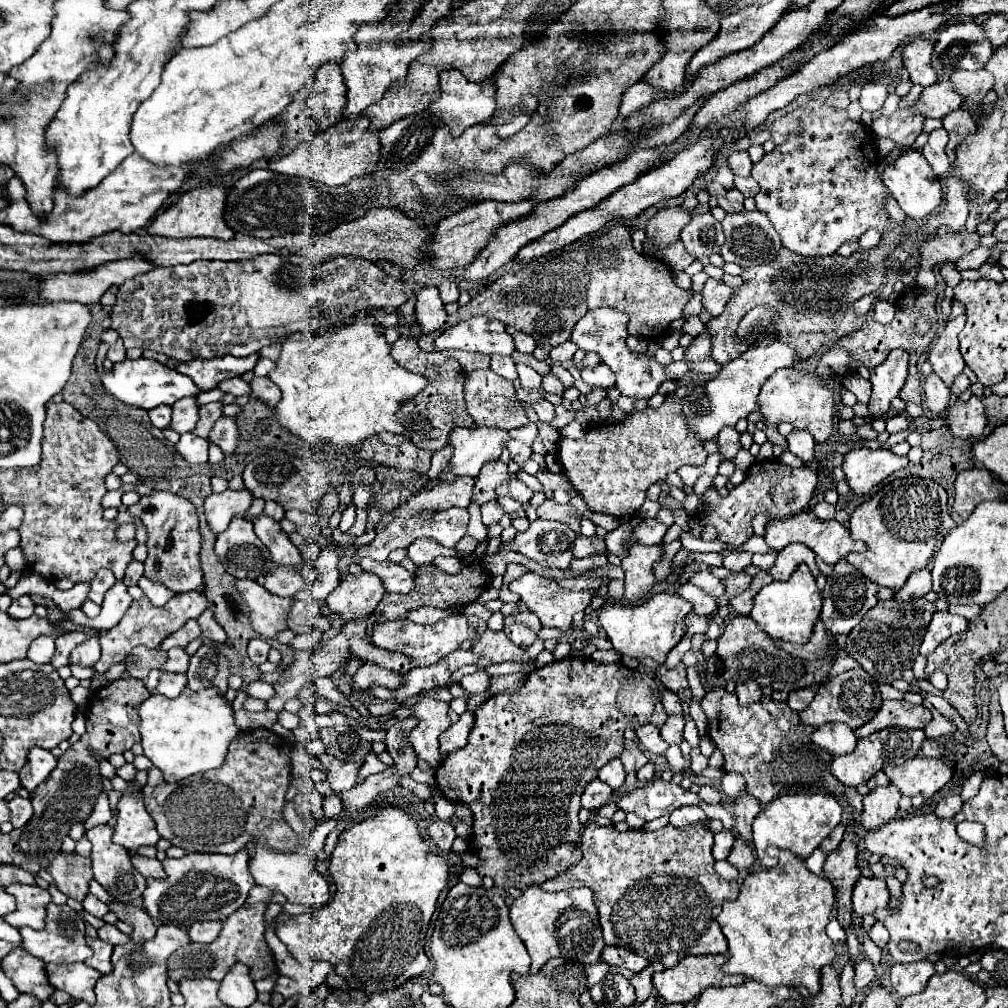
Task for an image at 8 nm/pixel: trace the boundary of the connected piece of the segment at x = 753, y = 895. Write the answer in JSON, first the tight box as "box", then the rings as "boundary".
{"box":[718,850,836,994],"boundary":[[[780,850],[780,862],[774,868],[748,874],[740,886],[740,896],[734,902],[724,902],[718,914],[718,924],[728,940],[728,962],[722,966],[726,974],[744,974],[766,986],[806,986],[810,994],[820,992],[820,968],[832,964],[836,952],[834,942],[826,934],[830,922],[830,910],[834,906],[834,886],[812,874],[806,868],[806,860],[798,858],[790,850]]]}

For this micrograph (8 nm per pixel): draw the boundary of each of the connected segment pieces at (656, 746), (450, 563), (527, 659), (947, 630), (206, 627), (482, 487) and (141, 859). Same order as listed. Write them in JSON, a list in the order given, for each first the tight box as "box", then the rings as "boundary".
[{"box":[636,724,668,754],"boundary":[[[644,724],[636,730],[636,736],[640,744],[650,752],[650,754],[664,754],[668,750],[668,742],[660,736],[660,730],[654,724]]]},{"box":[434,558,462,574],"boundary":[[[438,558],[434,560],[434,566],[446,574],[458,574],[462,568],[462,562],[458,558]]]},{"box":[472,628,536,670],"boundary":[[[487,628],[472,650],[490,658],[493,663],[517,661],[532,666],[532,670],[536,667],[535,660],[524,649],[513,644],[502,631],[495,632]]]},{"box":[920,612,968,656],"boundary":[[[936,612],[932,616],[932,622],[924,634],[922,646],[920,646],[920,654],[928,656],[940,642],[944,642],[946,638],[950,638],[952,634],[964,632],[968,626],[968,620],[964,616],[958,614],[950,614],[950,612]]]},{"box":[198,610,226,642],"boundary":[[[204,610],[198,618],[200,626],[202,626],[202,634],[208,638],[208,640],[214,640],[214,642],[224,642],[226,640],[226,632],[222,630],[222,626],[218,626],[214,614],[210,614],[210,610]]]},{"box":[472,460,510,504],"boundary":[[[500,460],[486,462],[486,466],[480,470],[480,474],[476,478],[472,500],[478,502],[478,504],[494,500],[496,488],[500,484],[506,484],[508,480],[510,480],[510,474],[508,474],[508,466],[506,464],[502,464]]]},{"box":[132,852,166,878],"boundary":[[[138,852],[132,854],[132,862],[136,866],[136,870],[144,876],[144,878],[164,878],[166,872],[162,868],[162,862],[158,858],[146,858]]]}]

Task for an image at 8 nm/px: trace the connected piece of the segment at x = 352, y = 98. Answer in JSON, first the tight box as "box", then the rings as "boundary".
{"box":[340,38,432,118],"boundary":[[[422,38],[418,42],[408,42],[408,44],[398,44],[398,42],[372,42],[356,52],[348,52],[340,64],[344,82],[346,82],[346,106],[344,106],[344,118],[356,114],[360,116],[370,104],[380,102],[382,94],[398,80],[404,80],[410,68],[410,62],[418,58],[420,54],[428,52],[432,46],[430,38]]]}

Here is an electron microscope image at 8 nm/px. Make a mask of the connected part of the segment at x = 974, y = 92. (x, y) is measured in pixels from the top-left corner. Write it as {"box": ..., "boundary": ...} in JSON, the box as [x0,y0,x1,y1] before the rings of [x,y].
{"box":[950,68,994,100],"boundary":[[[984,68],[978,70],[978,72],[954,70],[954,74],[950,76],[950,80],[954,82],[954,90],[960,96],[972,98],[972,100],[984,98],[986,92],[990,92],[992,86],[994,86],[994,76],[990,72],[986,72]]]}

